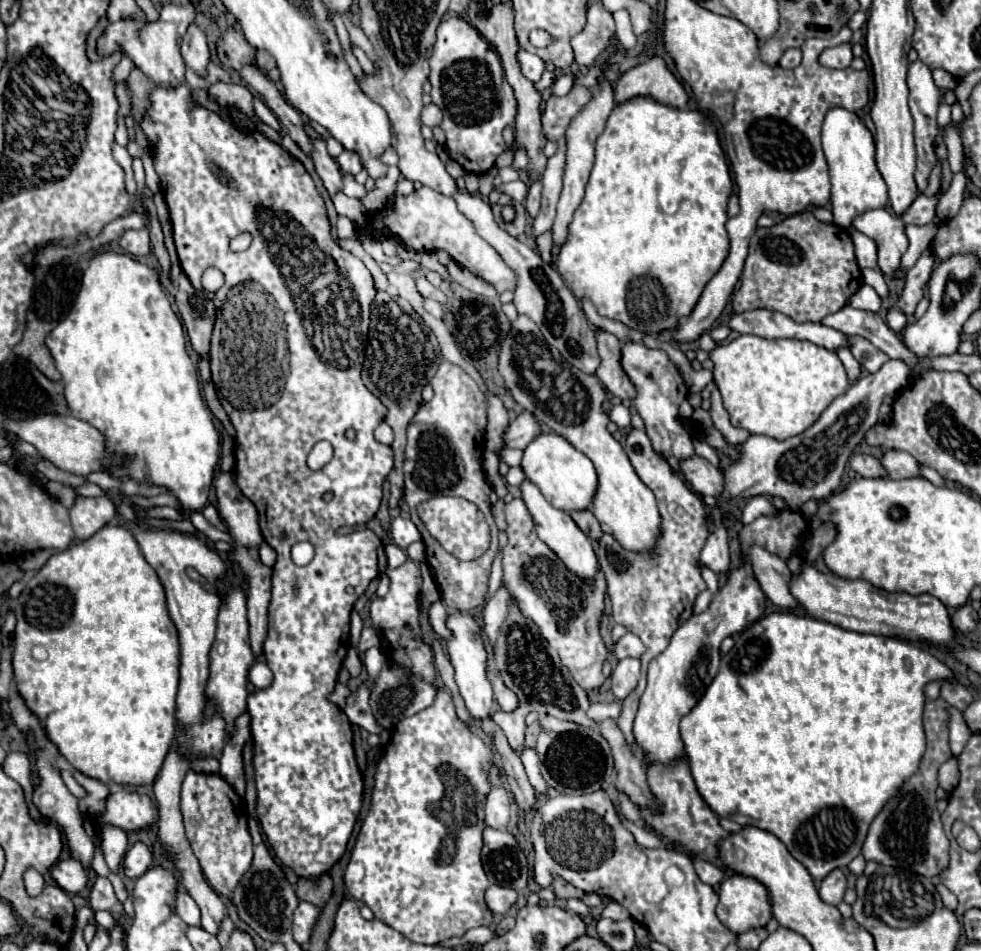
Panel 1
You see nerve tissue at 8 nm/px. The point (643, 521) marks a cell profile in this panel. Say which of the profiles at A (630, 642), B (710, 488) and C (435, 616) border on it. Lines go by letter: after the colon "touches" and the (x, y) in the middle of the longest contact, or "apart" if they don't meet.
A: apart
B: apart
C: apart

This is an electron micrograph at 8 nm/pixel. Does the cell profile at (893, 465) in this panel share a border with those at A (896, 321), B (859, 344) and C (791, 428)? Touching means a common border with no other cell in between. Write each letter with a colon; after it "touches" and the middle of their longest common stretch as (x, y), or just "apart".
A: apart
B: apart
C: apart

